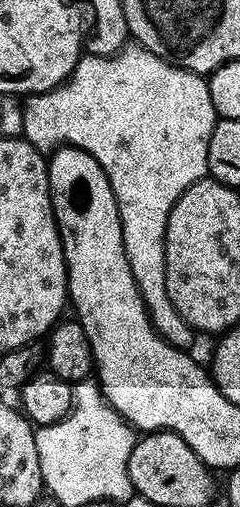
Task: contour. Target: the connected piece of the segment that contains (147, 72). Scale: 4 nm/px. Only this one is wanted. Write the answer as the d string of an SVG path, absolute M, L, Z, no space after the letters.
M128 44L108 58L99 58L93 54L81 57L67 82L46 94L27 95L22 105L22 137L25 142L41 152L51 152L61 144L76 146L92 154L94 160L102 164L102 172L106 172L110 180L110 188L116 197L122 220L122 244L126 248L126 260L140 289L152 327L170 345L191 347L194 331L186 324L186 320L182 320L182 316L178 316L178 308L174 308L170 295L166 293L164 237L170 212L178 196L182 196L190 184L202 180L208 173L206 148L210 148L210 132L214 132L218 115L214 100L210 100L207 77L183 70L164 58L154 56L154 52L145 50L139 44Z

